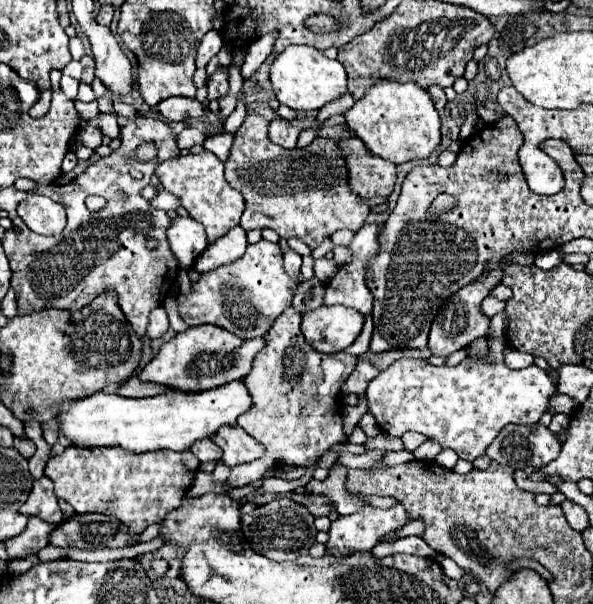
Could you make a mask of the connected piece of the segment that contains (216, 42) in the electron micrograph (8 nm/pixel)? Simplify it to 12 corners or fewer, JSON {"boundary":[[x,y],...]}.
{"boundary":[[209,30],[197,50],[197,68],[221,50],[219,30]]}

